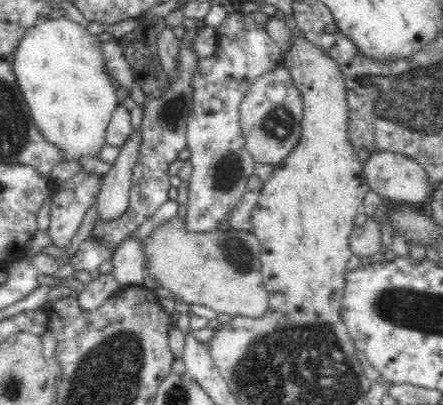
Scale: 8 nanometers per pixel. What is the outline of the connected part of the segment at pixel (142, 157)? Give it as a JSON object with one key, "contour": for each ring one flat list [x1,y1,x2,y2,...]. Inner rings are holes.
{"contour":[[199,27,186,29,185,36,181,39,178,61,178,78,168,84,165,91,157,98,145,101,142,111,142,124,139,129,139,149,135,157,135,165,131,169,131,183,129,183,129,203,125,213,115,219,98,219,91,229,90,238,112,252,124,241,129,234,135,232,137,227,147,221,167,198,170,189,167,165,177,158,177,153,185,149,186,119,191,113,191,99,193,99,193,86,191,77,197,71,200,57,190,50,192,42,198,35]]}

